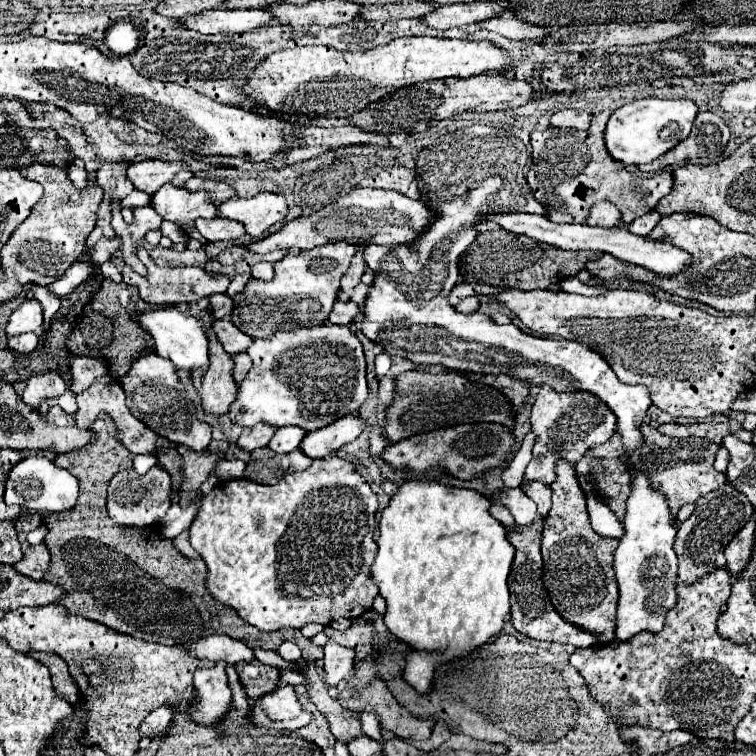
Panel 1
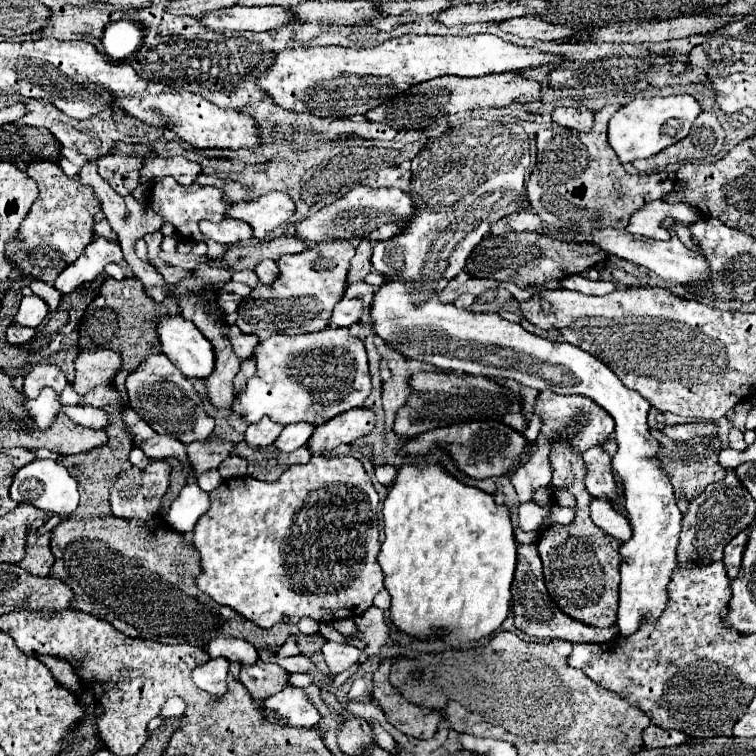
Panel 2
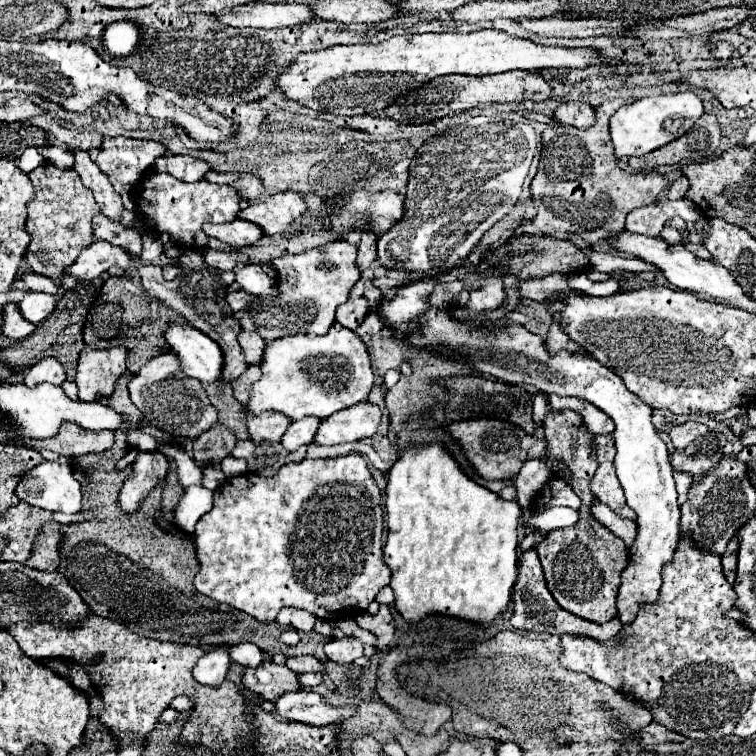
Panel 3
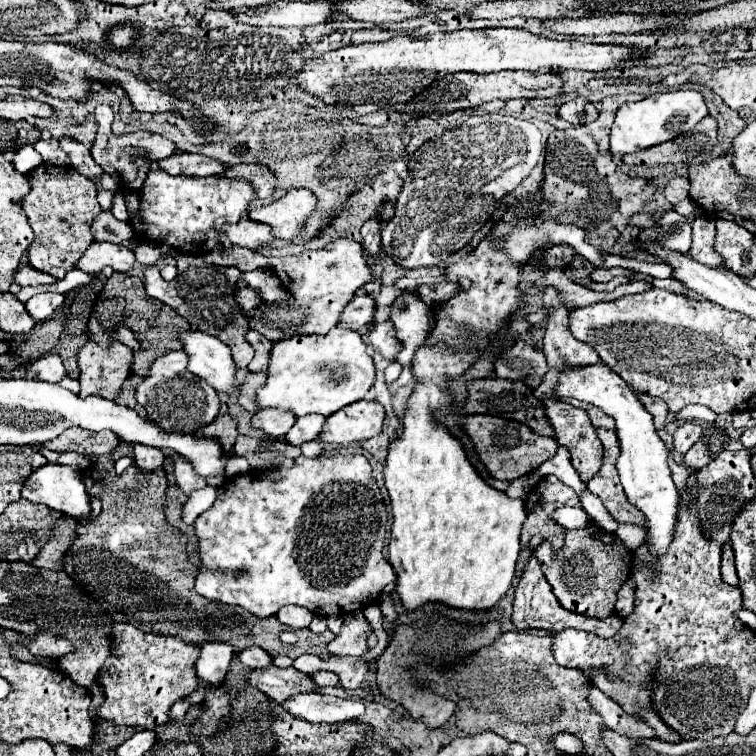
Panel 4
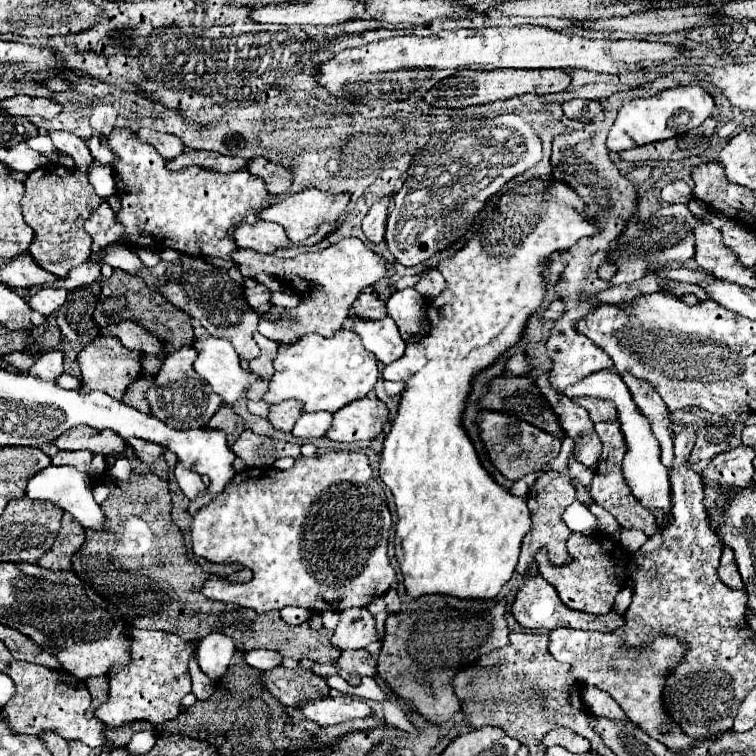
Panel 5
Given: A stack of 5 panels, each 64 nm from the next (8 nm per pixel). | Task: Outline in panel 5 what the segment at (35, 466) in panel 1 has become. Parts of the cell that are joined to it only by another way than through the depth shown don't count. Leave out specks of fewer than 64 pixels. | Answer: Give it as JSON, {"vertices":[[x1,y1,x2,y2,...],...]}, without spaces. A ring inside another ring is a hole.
{"vertices":[[46,466,28,480,24,494,32,500,48,500,54,506,70,512,84,528,102,528,104,524,104,512,92,498,92,486,88,482,88,476,84,472,78,472,74,466]]}

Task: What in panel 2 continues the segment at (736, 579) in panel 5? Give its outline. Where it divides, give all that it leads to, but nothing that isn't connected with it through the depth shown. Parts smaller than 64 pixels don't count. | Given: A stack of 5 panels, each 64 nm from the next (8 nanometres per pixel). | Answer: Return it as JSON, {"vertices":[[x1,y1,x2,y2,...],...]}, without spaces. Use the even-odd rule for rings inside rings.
{"vertices":[[748,530,740,532,738,536,734,536,728,546,724,548,724,566,726,566,726,572,728,572,728,578,734,580,740,572,740,564,742,564,742,554,744,554,744,548,746,548,746,542,748,542]]}

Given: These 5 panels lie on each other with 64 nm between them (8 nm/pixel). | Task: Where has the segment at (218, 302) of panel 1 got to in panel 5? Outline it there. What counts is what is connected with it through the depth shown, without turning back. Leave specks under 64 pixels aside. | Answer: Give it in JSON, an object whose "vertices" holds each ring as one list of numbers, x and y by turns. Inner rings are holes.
{"vertices":[[254,280,244,282,244,296,246,296,248,306,258,312,266,312,270,308,270,292,266,290,266,286]]}

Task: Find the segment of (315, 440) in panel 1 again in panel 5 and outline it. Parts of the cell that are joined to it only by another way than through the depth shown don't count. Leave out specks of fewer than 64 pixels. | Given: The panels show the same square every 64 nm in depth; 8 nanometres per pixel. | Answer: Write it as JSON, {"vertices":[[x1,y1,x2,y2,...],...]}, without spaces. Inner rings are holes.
{"vertices":[[378,398,354,400,350,408,334,414,332,426,324,436,332,442,368,442,382,432,386,416,388,408]]}

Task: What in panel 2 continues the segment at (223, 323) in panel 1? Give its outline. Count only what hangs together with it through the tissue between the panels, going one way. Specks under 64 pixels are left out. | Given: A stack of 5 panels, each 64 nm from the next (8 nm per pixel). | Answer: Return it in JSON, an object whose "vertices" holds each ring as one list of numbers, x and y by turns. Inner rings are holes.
{"vertices":[[228,324,226,338,230,340,230,344,232,344,232,350,234,350,234,352,236,352,240,358,252,358,254,344,258,344,258,338,256,338,256,336,240,332,236,324]]}

